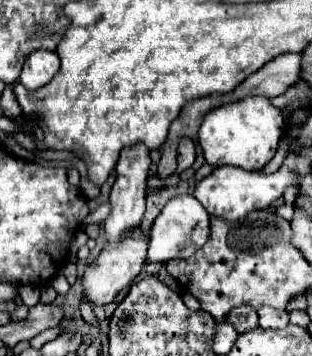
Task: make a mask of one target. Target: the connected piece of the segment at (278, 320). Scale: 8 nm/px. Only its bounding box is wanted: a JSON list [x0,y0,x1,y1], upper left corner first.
[258,306,288,328]

